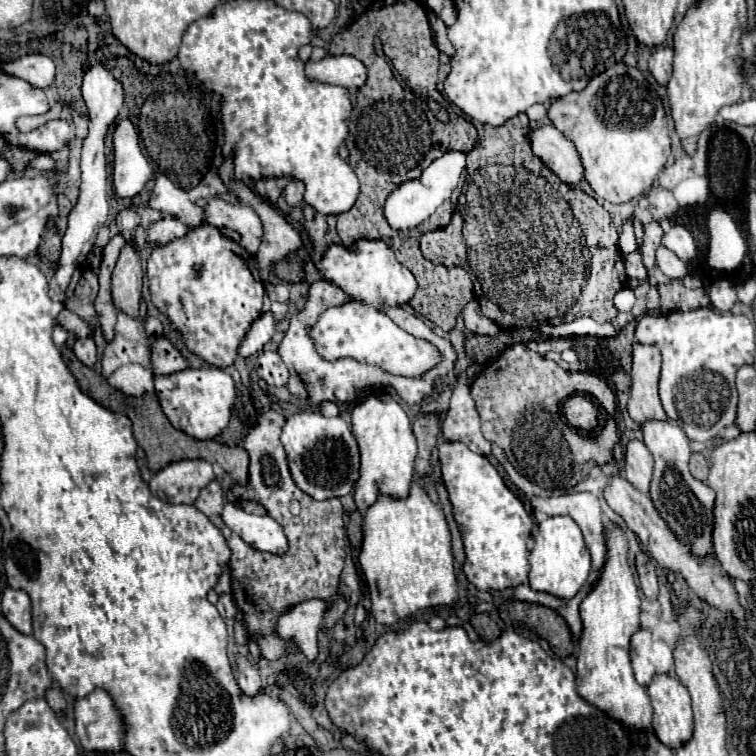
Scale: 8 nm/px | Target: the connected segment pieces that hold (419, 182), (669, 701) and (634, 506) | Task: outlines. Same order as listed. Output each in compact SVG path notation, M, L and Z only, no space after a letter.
M448 151L444 153L440 159L434 159L418 179L408 179L402 181L386 199L384 203L384 217L390 223L392 229L412 229L416 225L420 225L422 221L426 221L446 199L450 199L452 191L458 185L460 173L466 167L466 153L460 151Z
M658 675L648 687L654 709L654 735L670 749L678 749L692 739L694 721L686 687L670 675Z
M616 475L610 485L606 487L606 503L626 521L628 529L634 531L638 535L638 539L642 541L644 549L648 551L650 557L654 557L662 567L668 567L680 575L684 575L684 579L688 581L690 589L700 597L704 599L706 603L710 603L712 607L718 607L722 611L730 611L734 617L744 617L744 609L740 607L738 603L738 597L736 597L736 591L730 583L730 579L726 579L722 575L722 571L716 567L714 559L712 557L706 557L706 559L698 559L690 553L690 547L686 547L684 543L680 543L676 539L676 535L666 527L666 521L658 515L658 511L654 511L654 505L650 503L650 495L648 493L642 493L638 491L636 487L632 487L624 477Z

